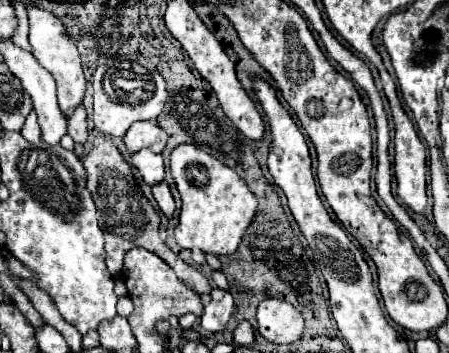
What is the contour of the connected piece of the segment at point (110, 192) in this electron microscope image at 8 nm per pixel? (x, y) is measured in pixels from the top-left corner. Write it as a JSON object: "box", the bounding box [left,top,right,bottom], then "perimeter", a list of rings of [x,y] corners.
{"box":[84,135,212,295],"perimeter":[[[98,135],[92,141],[92,149],[84,159],[84,167],[88,171],[88,189],[94,197],[96,207],[98,207],[98,221],[100,221],[100,227],[104,229],[104,237],[106,237],[108,271],[112,275],[120,273],[124,253],[128,249],[134,249],[134,247],[144,247],[144,249],[156,253],[160,259],[164,259],[176,271],[178,279],[184,281],[192,291],[196,291],[198,295],[210,293],[210,289],[212,289],[210,281],[200,271],[196,271],[192,265],[188,265],[180,257],[176,257],[160,239],[160,235],[158,235],[160,215],[148,203],[148,199],[140,193],[130,165],[124,161],[124,157],[120,155],[120,151],[116,149],[116,145],[110,139]]]}

